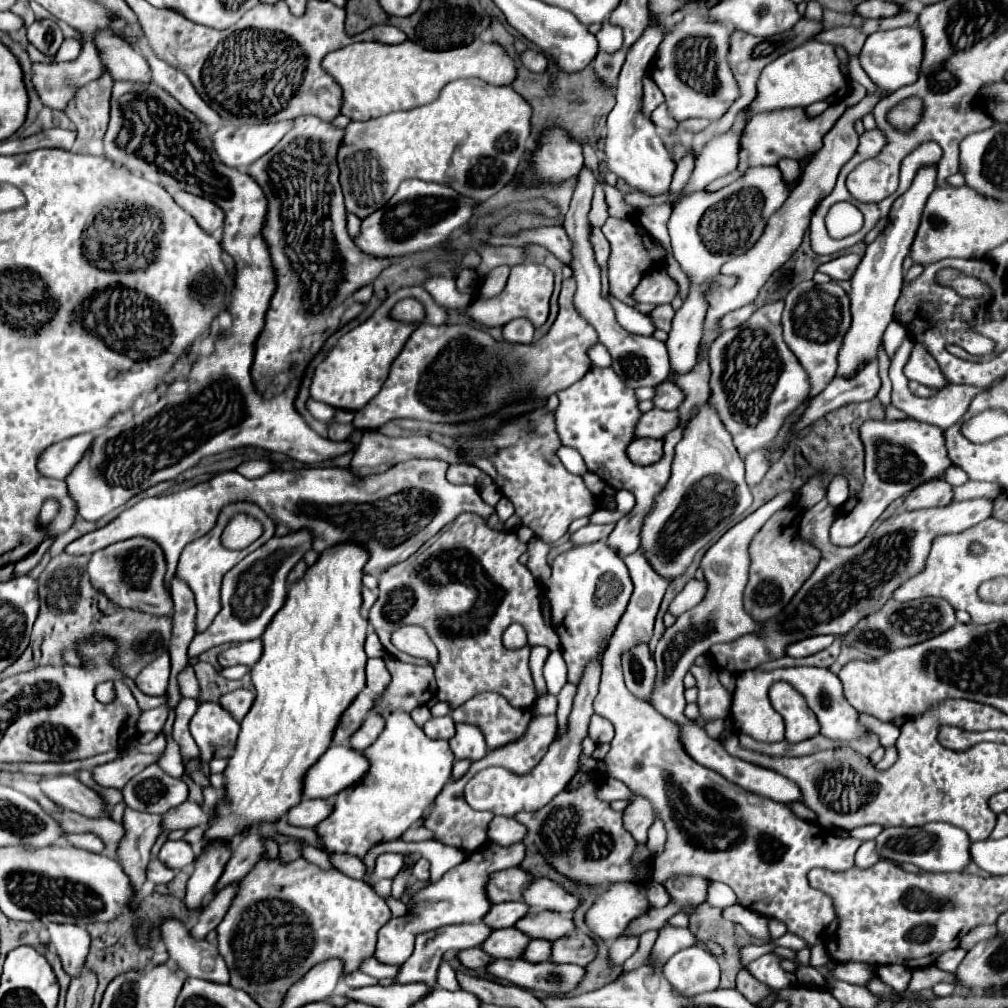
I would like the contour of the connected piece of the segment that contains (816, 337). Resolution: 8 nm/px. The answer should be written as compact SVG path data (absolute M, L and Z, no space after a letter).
M802 281L796 285L784 299L784 341L798 357L806 373L810 373L810 383L814 385L814 393L820 393L834 377L834 369L838 369L838 345L842 343L842 333L850 327L850 299L844 289L830 281L818 285L814 281Z

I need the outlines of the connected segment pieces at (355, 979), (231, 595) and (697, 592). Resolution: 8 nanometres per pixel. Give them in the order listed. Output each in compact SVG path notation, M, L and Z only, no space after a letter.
M358 971L358 973L350 973L350 977L346 977L346 983L348 983L352 989L358 989L358 987L376 985L376 983L378 983L378 979L370 977L370 975L364 975L362 971Z
M310 529L294 531L286 537L272 537L254 553L244 557L230 573L226 573L222 583L222 613L214 619L210 629L198 633L188 647L188 657L198 657L206 649L222 643L240 643L262 637L272 617L280 611L286 601L288 587L286 577L290 569L312 549Z
M692 579L688 581L688 585L678 593L678 597L672 601L670 605L670 613L674 613L676 617L682 615L684 611L696 607L706 595L706 581L702 579Z

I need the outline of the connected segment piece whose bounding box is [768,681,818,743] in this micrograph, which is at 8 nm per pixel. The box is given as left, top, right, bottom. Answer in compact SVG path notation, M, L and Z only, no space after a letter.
M776 681L768 691L772 707L784 717L786 739L790 743L804 741L806 737L818 735L818 721L806 699L786 681Z

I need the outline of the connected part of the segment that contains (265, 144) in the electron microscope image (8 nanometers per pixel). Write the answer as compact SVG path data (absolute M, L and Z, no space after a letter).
M292 121L266 123L256 127L230 125L214 133L214 147L222 163L246 169L256 159L266 155L292 129Z

